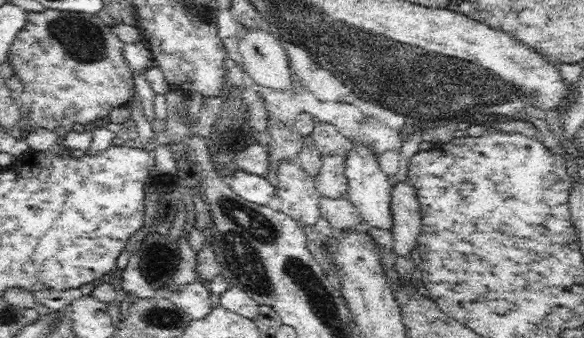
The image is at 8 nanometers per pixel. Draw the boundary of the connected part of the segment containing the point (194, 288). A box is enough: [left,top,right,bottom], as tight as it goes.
[164,278,211,319]

